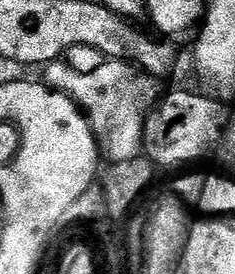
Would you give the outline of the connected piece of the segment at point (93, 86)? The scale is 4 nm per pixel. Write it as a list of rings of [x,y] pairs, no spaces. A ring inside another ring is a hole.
[[[60,59],[45,65],[44,72],[45,83],[72,97],[86,113],[101,155],[105,159],[107,156],[107,161],[119,164],[125,160],[139,159],[144,148],[146,118],[160,96],[160,91],[154,85],[157,84],[155,77],[124,60],[106,60],[100,70],[92,70],[92,74],[80,74],[72,70],[65,59]]]

